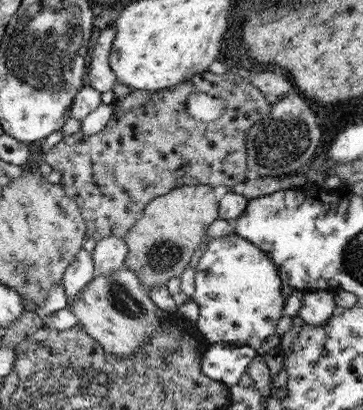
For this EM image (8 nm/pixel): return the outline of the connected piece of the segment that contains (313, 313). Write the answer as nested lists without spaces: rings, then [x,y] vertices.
[[[312,290],[304,292],[300,298],[302,304],[298,315],[308,326],[326,324],[338,309],[333,291]]]

